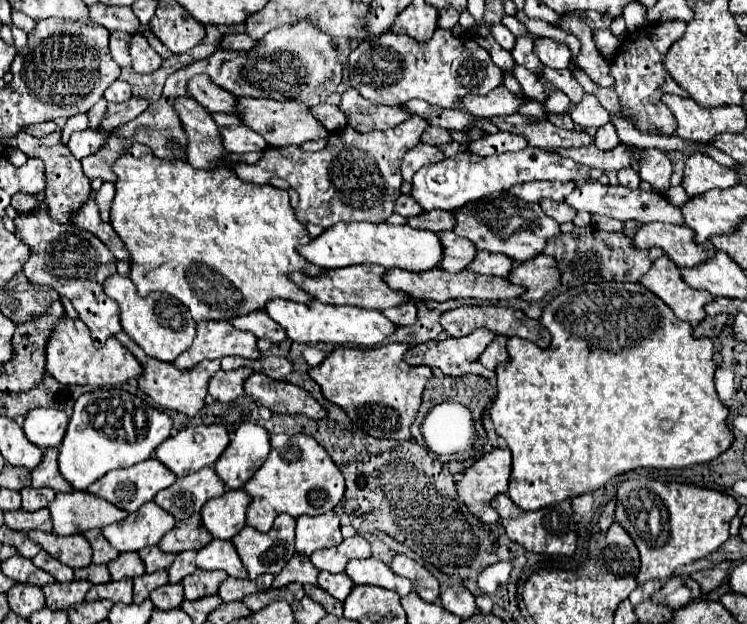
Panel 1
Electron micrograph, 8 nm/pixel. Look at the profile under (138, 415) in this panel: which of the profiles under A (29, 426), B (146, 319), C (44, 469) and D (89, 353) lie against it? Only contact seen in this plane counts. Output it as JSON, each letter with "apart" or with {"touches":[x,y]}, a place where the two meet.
{"A":{"touches":[64,433]},"B":"apart","C":{"touches":[61,473]},"D":{"touches":[104,386]}}

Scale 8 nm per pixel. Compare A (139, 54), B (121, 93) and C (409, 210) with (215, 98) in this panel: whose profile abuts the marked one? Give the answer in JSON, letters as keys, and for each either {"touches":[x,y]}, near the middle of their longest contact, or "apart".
{"A":"apart","B":"apart","C":"apart"}

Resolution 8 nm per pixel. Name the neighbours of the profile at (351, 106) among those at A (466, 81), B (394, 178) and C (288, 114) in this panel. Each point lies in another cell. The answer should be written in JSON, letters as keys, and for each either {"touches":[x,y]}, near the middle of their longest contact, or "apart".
{"A":{"touches":[371,100]},"B":{"touches":[377,129]},"C":"apart"}

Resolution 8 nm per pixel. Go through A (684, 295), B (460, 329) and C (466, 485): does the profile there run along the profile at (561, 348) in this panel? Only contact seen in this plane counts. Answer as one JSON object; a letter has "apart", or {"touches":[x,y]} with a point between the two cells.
{"A":{"touches":[665,304]},"B":{"touches":[532,341]},"C":{"touches":[511,468]}}

